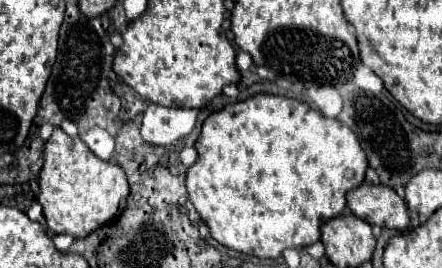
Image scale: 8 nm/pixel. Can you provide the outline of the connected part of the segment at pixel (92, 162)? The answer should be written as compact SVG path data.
M56 127L46 141L42 157L44 165L38 173L40 191L36 201L42 205L50 233L86 237L120 213L120 207L130 193L120 165L98 159L80 137L70 137L60 127Z

